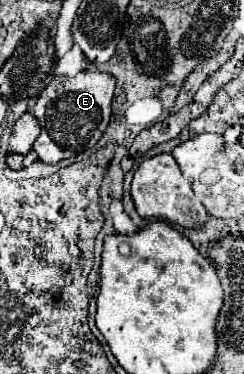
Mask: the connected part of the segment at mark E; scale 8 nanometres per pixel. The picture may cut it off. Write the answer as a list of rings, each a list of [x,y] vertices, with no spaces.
[[[85,70],[77,76],[55,76],[51,84],[37,96],[33,110],[41,126],[41,134],[33,144],[39,160],[45,164],[57,164],[85,152],[87,148],[93,148],[109,124],[113,90],[115,78],[105,72]]]

